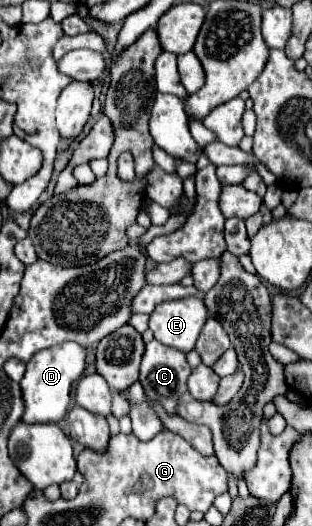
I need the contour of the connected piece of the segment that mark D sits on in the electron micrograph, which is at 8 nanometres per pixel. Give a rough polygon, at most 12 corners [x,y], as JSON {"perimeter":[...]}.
{"perimeter":[[85,348],[37,352],[21,378],[25,424],[59,424]]}

